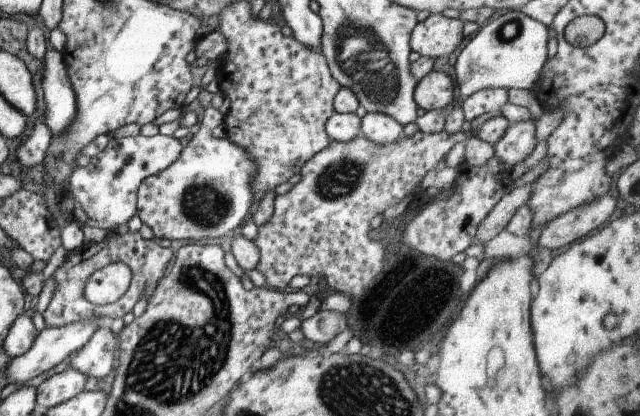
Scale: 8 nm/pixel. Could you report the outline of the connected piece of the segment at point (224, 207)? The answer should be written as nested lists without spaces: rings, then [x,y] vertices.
[[[212,103],[204,108],[204,116],[193,139],[182,149],[178,159],[166,170],[142,181],[139,186],[137,214],[160,240],[216,239],[244,226],[252,216],[253,182],[257,177],[257,161],[228,137],[218,139],[212,130],[224,122],[224,115]]]

